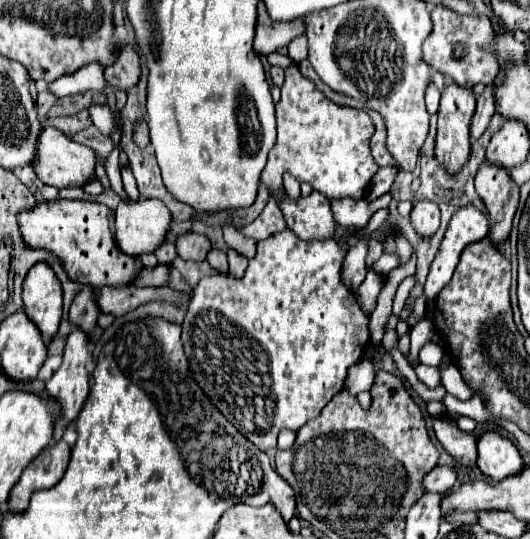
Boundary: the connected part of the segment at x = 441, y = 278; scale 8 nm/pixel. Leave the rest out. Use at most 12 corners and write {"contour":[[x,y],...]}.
{"contour":[[464,206],[452,216],[426,276],[432,308],[464,246],[486,238],[488,218]]}

